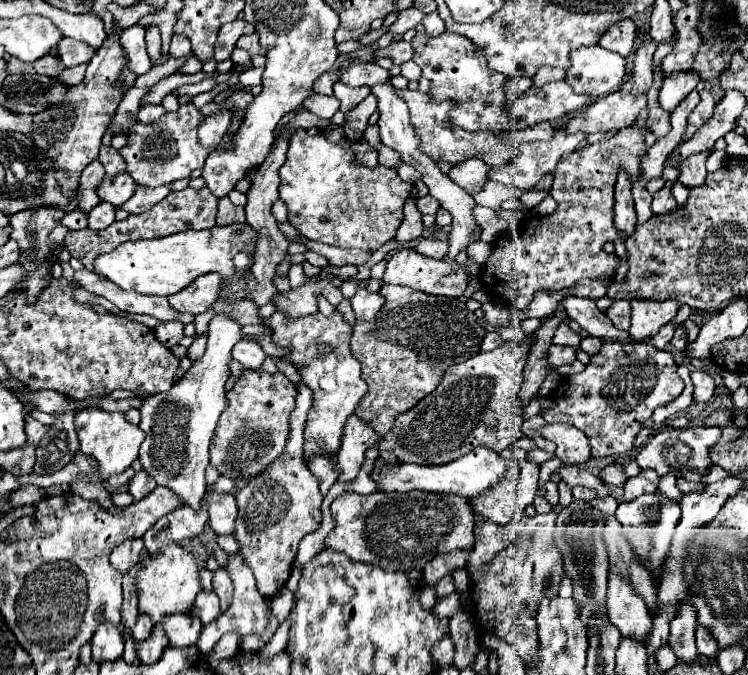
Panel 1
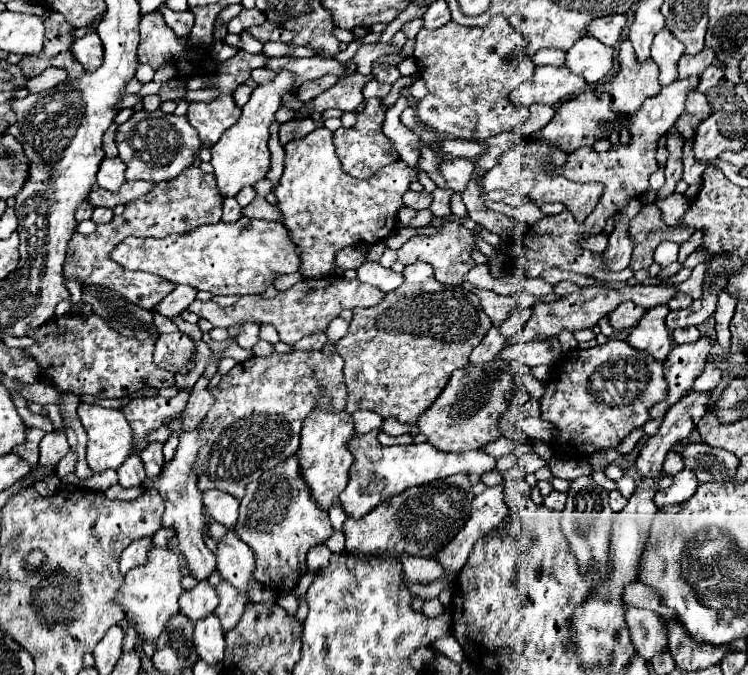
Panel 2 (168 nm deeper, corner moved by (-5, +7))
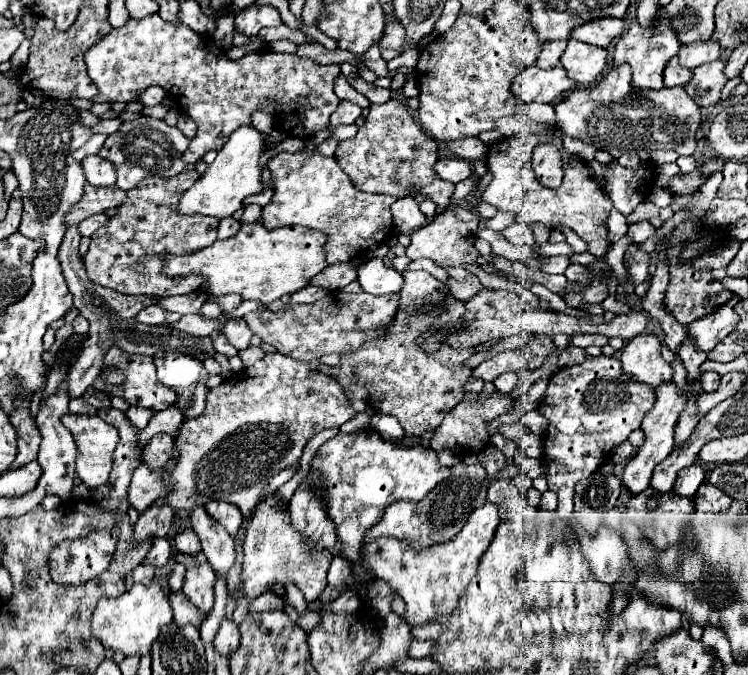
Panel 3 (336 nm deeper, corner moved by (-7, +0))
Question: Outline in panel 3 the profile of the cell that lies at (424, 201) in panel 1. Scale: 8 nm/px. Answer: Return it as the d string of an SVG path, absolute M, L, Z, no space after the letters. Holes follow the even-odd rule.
M413 196L399 198L393 206L393 224L399 232L415 232L427 224L427 216L419 210L417 200Z

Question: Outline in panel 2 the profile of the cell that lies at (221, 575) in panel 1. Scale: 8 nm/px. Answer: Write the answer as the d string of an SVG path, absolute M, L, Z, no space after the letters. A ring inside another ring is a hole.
M225 581L217 585L217 595L219 595L219 605L215 615L219 617L223 631L231 631L239 623L247 601L241 599L241 595L237 595L237 589Z

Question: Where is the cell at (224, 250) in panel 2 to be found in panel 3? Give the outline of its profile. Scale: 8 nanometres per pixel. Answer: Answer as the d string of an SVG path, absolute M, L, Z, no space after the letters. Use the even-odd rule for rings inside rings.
M259 222L243 224L241 230L227 240L215 240L211 246L185 254L173 256L163 254L163 274L165 276L203 276L205 288L211 296L239 294L243 300L255 300L261 304L271 304L283 294L293 294L309 284L309 280L319 274L325 264L323 254L325 234L307 228L275 228L267 230Z

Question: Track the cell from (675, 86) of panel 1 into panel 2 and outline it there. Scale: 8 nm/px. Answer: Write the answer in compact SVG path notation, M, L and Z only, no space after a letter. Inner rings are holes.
M709 47L699 51L697 55L683 55L679 59L679 79L685 79L693 73L699 75L701 71L705 71L713 63L713 59L715 59L715 51Z

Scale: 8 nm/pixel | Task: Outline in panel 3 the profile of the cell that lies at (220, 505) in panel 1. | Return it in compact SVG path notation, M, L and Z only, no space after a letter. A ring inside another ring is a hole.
M207 502L205 504L205 510L211 518L215 518L219 524L225 526L225 530L235 536L239 526L241 526L241 514L239 514L239 508L237 506L231 506L229 502Z

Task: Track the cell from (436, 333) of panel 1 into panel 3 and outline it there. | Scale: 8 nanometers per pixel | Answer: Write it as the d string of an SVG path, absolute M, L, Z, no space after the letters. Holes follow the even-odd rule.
M403 272L405 278L405 286L401 290L401 300L399 300L399 310L393 316L391 324L385 328L387 336L377 338L375 342L365 342L361 344L359 350L341 356L341 362L337 366L325 366L321 364L321 372L331 374L333 378L339 380L339 384L343 386L347 398L351 400L363 400L369 408L373 408L375 414L389 414L395 416L399 420L399 424L405 430L405 436L421 436L429 430L435 430L435 426L439 426L439 422L443 422L445 414L461 402L463 398L463 382L469 380L473 368L465 366L465 360L471 358L477 350L475 346L471 348L453 348L453 346L439 346L439 350L429 352L419 344L419 338L423 338L431 328L437 330L445 330L445 334L453 334L457 332L457 328L463 328L463 314L465 314L465 304L461 300L457 300L451 290L439 282L435 276L431 276L429 272Z

